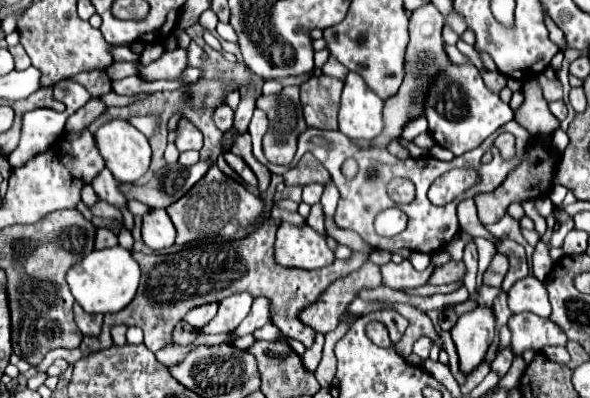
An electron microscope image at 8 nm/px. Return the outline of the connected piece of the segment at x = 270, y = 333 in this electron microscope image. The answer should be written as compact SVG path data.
M265 325L255 331L255 337L265 339L265 341L277 341L277 339L281 339L281 331L275 325Z

